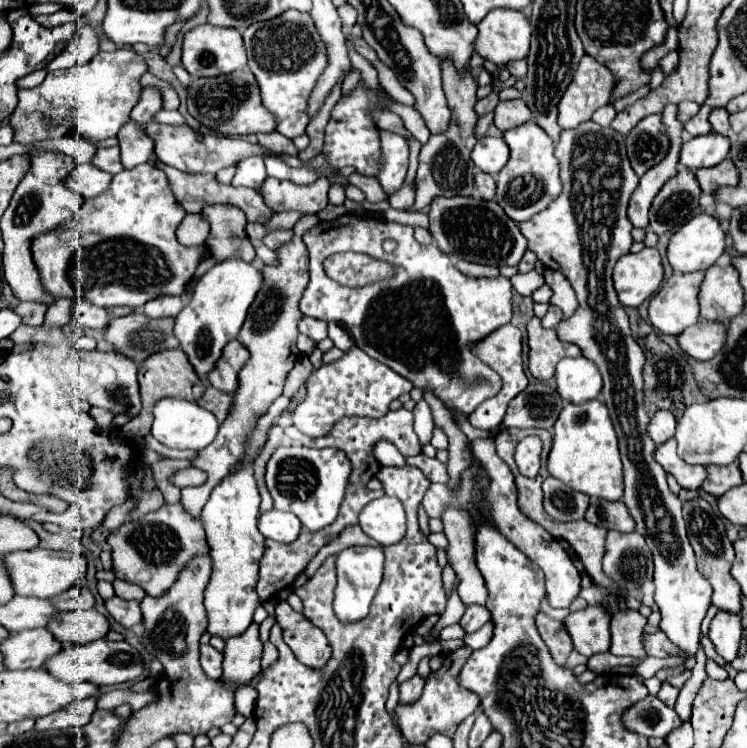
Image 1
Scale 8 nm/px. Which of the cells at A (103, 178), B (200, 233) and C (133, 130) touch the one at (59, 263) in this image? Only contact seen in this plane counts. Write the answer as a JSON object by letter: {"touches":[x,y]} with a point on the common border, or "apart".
{"A":{"touches":[101,192]},"B":{"touches":[179,242]},"C":{"touches":[138,164]}}

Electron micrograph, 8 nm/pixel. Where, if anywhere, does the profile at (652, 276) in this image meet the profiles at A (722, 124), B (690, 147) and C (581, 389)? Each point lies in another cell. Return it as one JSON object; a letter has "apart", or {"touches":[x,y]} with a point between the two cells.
{"A":"apart","B":"apart","C":"apart"}

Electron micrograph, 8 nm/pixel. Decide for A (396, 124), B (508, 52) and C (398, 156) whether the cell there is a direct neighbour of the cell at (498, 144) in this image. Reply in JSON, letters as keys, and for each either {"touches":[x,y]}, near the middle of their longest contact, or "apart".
{"A":"apart","B":"apart","C":"apart"}

